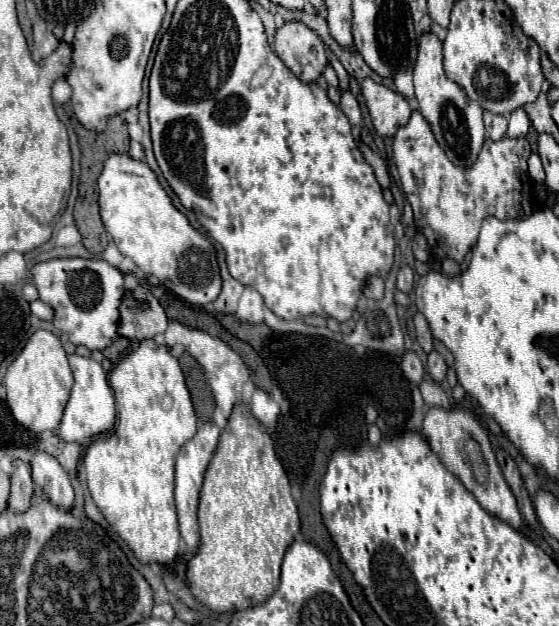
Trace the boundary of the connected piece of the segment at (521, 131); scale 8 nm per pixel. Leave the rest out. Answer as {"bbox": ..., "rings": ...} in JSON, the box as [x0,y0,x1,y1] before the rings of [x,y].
{"bbox":[507,108,531,138],"rings":[[[517,108],[511,116],[509,116],[509,128],[507,128],[507,136],[511,138],[519,138],[525,136],[527,130],[531,126],[531,120],[527,116],[527,112],[523,108]]]}

